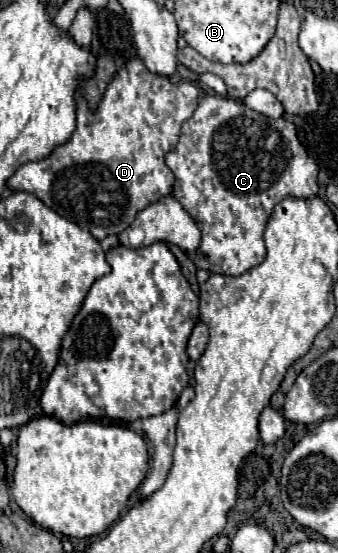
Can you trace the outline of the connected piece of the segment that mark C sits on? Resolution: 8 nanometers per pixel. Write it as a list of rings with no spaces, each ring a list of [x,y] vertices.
[[[206,95],[198,101],[194,115],[182,125],[178,145],[166,155],[166,163],[176,175],[172,195],[202,231],[202,243],[196,251],[194,263],[198,269],[220,275],[242,275],[264,261],[266,247],[262,235],[276,203],[290,195],[312,197],[318,193],[318,167],[300,145],[294,123],[264,117],[248,109],[242,101],[220,95]]]

